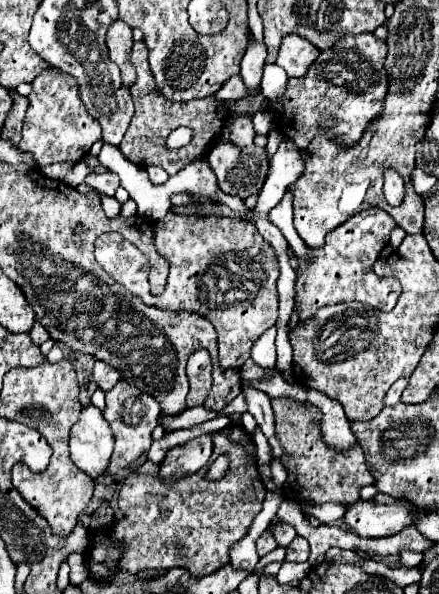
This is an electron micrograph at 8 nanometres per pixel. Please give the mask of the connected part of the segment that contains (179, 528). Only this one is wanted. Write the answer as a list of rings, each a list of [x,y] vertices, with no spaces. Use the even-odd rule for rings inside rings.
[[[214,434],[214,452],[212,452],[210,462],[202,470],[198,470],[192,476],[186,476],[180,482],[174,482],[174,484],[160,482],[158,478],[148,476],[148,474],[128,476],[118,494],[118,506],[124,514],[124,518],[116,520],[110,528],[110,540],[116,542],[124,552],[118,560],[118,568],[128,570],[132,574],[140,574],[152,566],[161,566],[164,569],[180,567],[188,570],[194,578],[204,578],[204,576],[216,572],[218,568],[222,568],[224,564],[230,562],[232,544],[236,544],[238,540],[242,540],[248,534],[254,516],[262,510],[264,494],[266,494],[266,488],[260,480],[256,466],[252,462],[246,462],[244,450],[240,450],[240,444],[228,440],[222,434]],[[222,454],[228,456],[230,468],[226,470],[224,478],[208,480],[206,474],[208,474],[212,460],[216,460]]]

